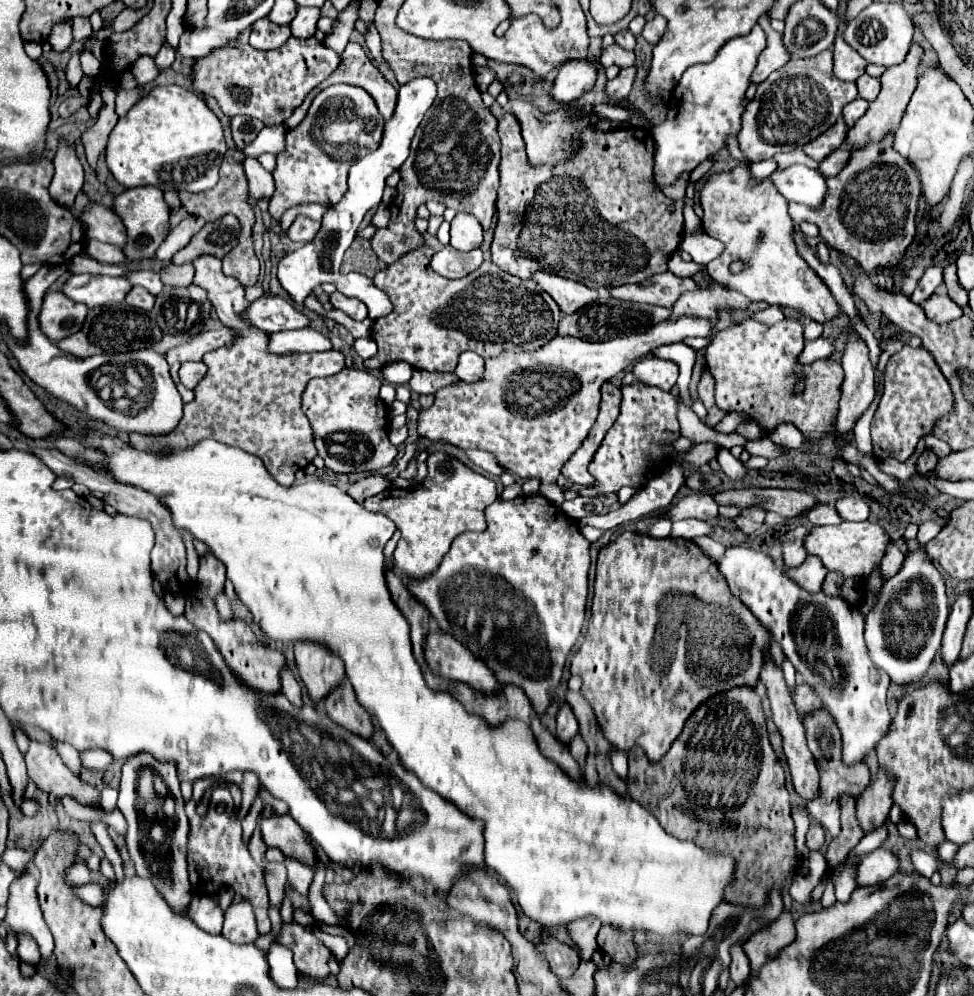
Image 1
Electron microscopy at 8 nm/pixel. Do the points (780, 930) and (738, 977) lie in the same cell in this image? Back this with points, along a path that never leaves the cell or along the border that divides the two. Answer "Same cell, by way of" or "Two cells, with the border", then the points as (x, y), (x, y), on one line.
Two cells, with the border (742, 947), (744, 949), (745, 955), (749, 958), (751, 968), (749, 979)

